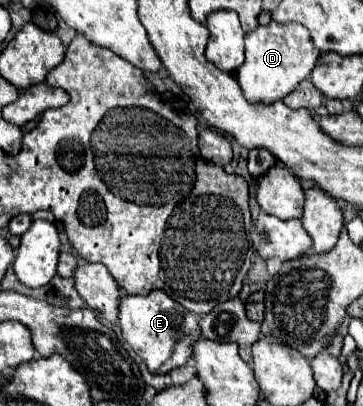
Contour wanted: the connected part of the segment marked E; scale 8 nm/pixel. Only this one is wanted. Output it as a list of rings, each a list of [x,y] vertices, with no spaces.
[[[154,289],[148,295],[122,295],[118,323],[126,343],[146,361],[152,373],[168,373],[192,357],[192,341],[200,337],[198,319],[164,291]]]

